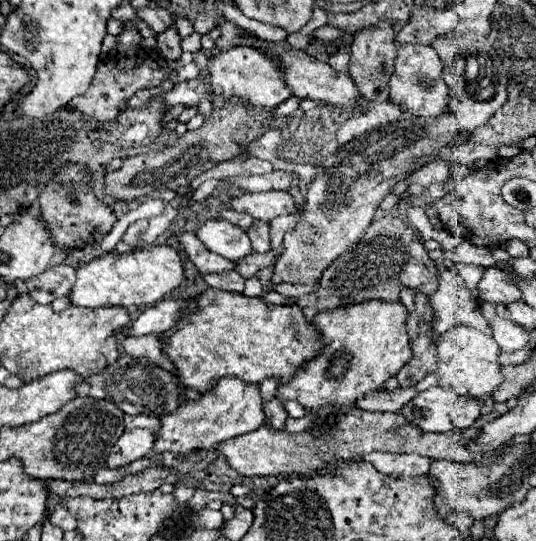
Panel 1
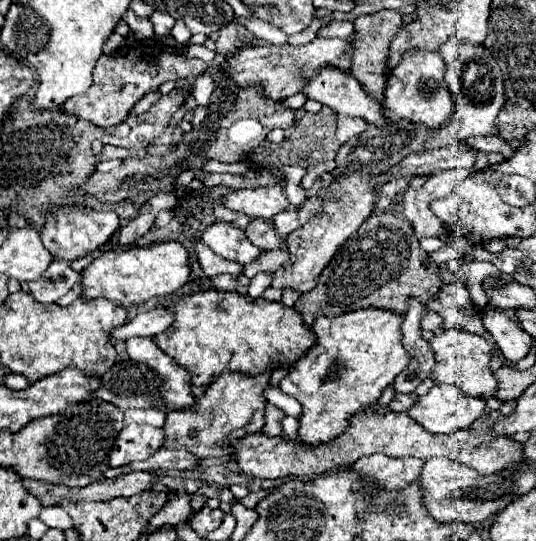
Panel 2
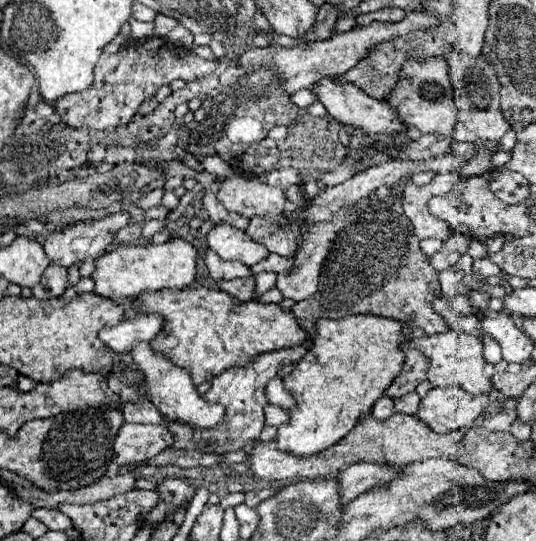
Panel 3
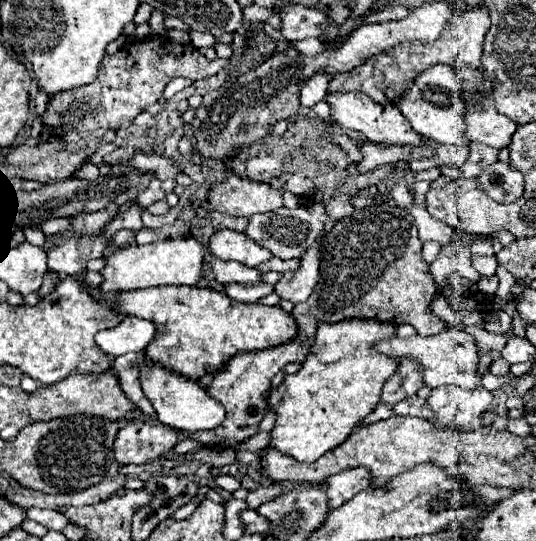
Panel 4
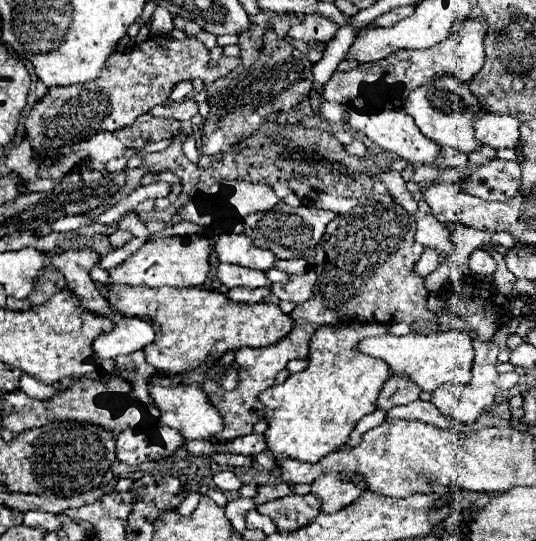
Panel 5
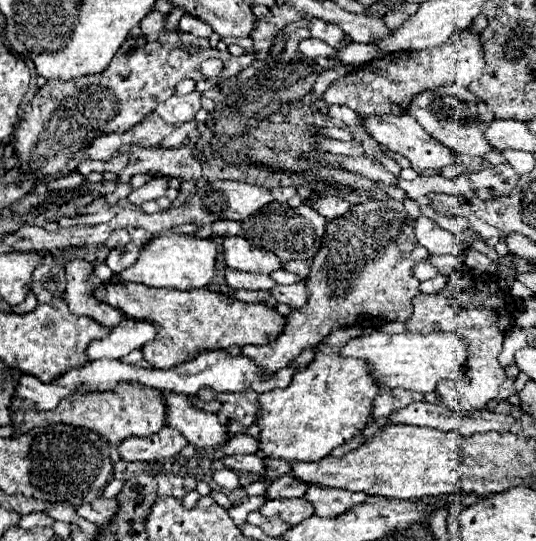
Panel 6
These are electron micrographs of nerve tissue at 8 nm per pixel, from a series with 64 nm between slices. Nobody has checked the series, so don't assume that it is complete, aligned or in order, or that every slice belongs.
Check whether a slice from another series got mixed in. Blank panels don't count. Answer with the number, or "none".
none

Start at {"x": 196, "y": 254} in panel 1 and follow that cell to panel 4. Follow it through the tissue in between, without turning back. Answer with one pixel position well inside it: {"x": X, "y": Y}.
{"x": 226, "y": 272}

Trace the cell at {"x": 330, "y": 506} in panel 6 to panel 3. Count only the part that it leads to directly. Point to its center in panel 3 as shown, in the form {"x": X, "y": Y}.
{"x": 362, "y": 477}

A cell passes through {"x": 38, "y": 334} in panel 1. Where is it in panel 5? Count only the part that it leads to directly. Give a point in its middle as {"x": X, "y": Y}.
{"x": 54, "y": 341}

